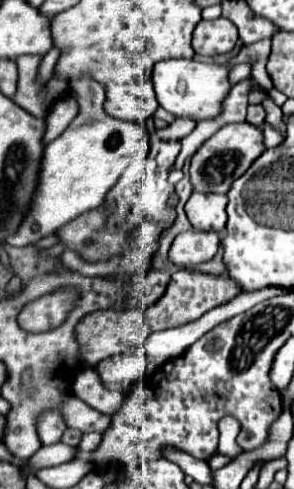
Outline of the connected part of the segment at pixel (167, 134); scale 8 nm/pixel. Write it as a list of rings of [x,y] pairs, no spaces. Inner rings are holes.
[[[176,119],[172,125],[168,125],[166,129],[158,131],[158,139],[162,141],[180,141],[182,137],[186,137],[196,125],[192,125],[192,121],[180,121]]]

